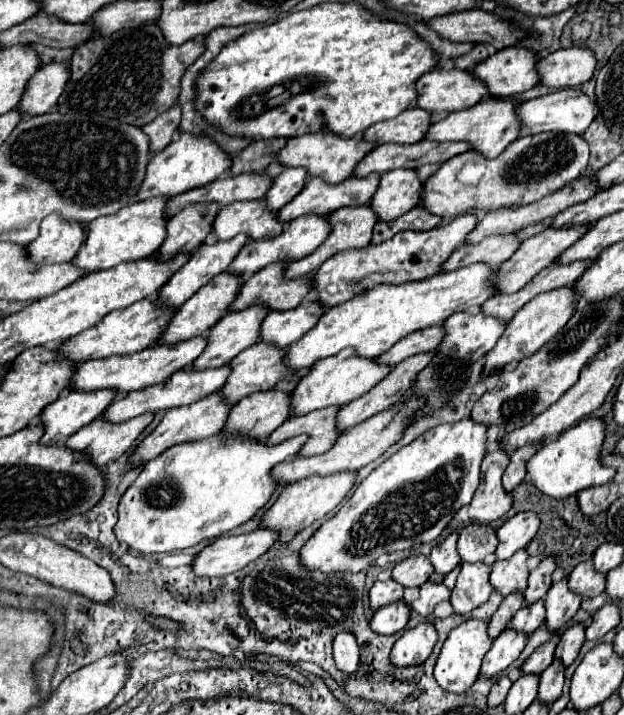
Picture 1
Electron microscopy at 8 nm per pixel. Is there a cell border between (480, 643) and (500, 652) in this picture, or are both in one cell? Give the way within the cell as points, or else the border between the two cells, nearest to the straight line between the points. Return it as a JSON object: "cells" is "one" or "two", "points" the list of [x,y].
{"cells":"two","points":[[479,679],[480,668],[482,662],[484,661],[484,656],[487,656],[487,653],[490,651],[490,648],[493,644],[493,639]]}

